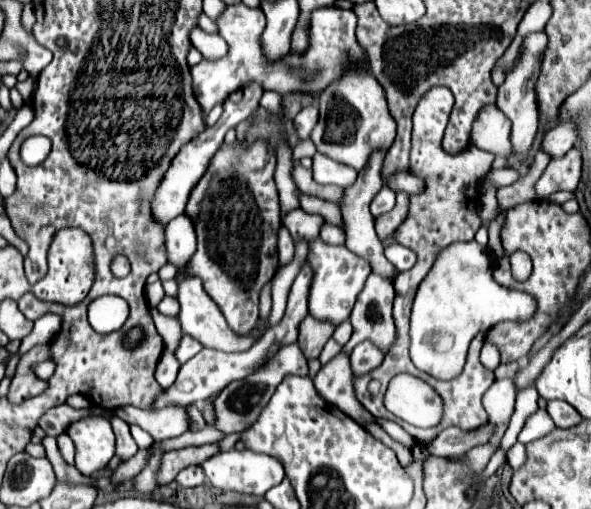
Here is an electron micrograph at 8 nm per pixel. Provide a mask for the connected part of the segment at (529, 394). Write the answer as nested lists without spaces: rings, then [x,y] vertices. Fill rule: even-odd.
[[[525,388],[517,394],[517,400],[515,400],[515,412],[511,416],[511,424],[501,440],[501,448],[509,450],[515,442],[517,442],[517,434],[521,432],[521,426],[525,424],[525,418],[529,418],[529,414],[533,414],[537,410],[537,390],[535,388]]]

